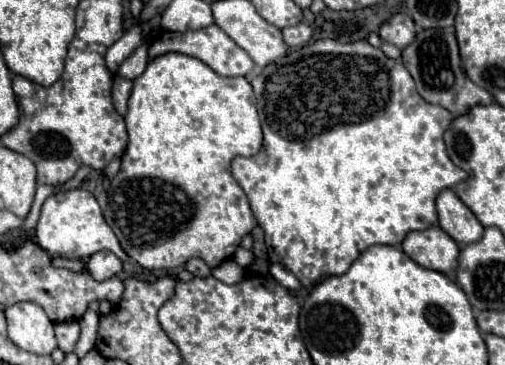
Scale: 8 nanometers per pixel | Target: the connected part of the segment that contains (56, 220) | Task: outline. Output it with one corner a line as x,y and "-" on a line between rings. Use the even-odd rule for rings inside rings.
86,189
62,191
62,193
54,193
52,197
48,197
42,205
40,221
36,225
36,239
38,239
38,245
50,257
88,259
90,255
94,255
98,251
112,251
124,263
126,273
140,273
140,267
136,267
136,263
132,263
132,259
128,259
128,255
120,247
116,235
108,227
98,201

